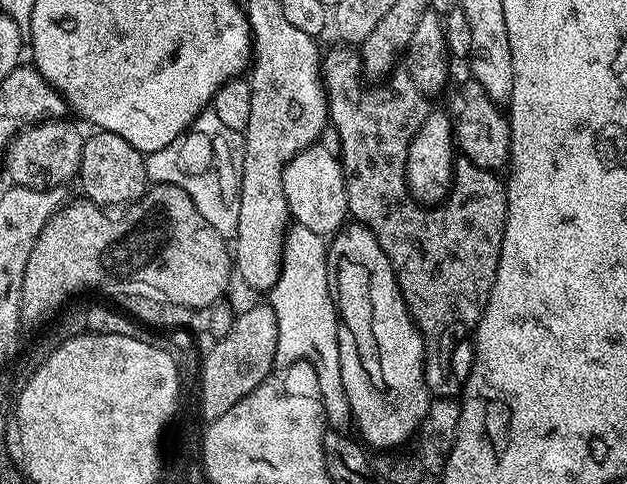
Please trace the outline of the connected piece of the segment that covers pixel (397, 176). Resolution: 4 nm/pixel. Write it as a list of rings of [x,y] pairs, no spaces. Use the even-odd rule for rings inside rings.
[[[337,45],[334,51],[324,52],[321,74],[329,102],[329,123],[337,130],[337,139],[341,142],[339,158],[345,175],[349,215],[373,234],[383,253],[387,253],[387,261],[391,261],[401,296],[425,346],[425,384],[430,396],[439,399],[460,396],[463,381],[469,376],[471,340],[477,330],[477,322],[485,312],[499,269],[507,217],[506,184],[502,180],[500,183],[494,172],[462,158],[454,166],[452,187],[443,202],[430,207],[422,205],[409,192],[405,170],[408,147],[430,115],[431,106],[408,70],[394,70],[388,78],[378,82],[381,83],[378,87],[368,87],[361,80],[360,54],[348,46]]]

